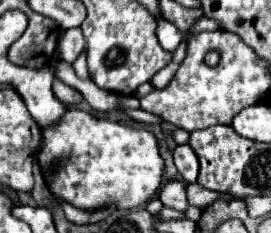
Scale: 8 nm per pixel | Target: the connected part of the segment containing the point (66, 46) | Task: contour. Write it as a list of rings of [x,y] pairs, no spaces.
[[[69,28],[59,42],[59,58],[67,64],[73,64],[85,49],[85,44],[81,28]]]

